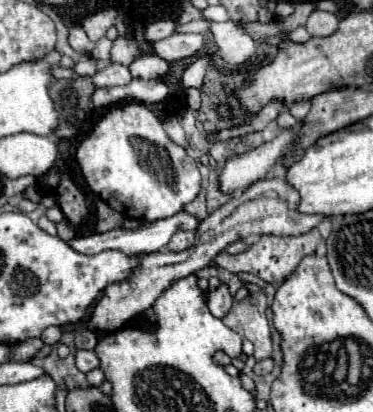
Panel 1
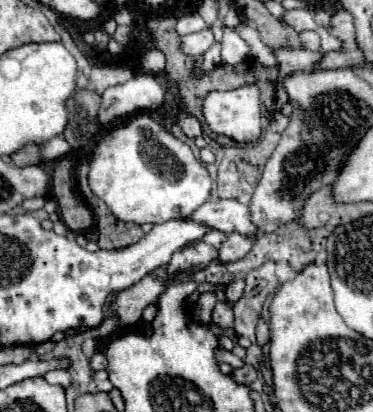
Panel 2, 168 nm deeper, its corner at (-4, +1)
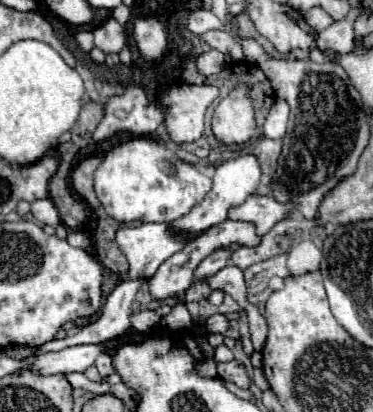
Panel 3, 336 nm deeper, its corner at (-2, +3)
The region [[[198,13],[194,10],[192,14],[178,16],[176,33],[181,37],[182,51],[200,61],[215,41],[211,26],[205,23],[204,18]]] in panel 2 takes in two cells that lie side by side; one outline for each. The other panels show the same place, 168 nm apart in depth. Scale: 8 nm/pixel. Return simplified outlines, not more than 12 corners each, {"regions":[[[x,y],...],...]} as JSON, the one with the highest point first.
{"regions":[[[198,11],[178,16],[176,33],[184,35],[210,29]],[[210,29],[181,36],[182,51],[200,61],[215,44]]]}

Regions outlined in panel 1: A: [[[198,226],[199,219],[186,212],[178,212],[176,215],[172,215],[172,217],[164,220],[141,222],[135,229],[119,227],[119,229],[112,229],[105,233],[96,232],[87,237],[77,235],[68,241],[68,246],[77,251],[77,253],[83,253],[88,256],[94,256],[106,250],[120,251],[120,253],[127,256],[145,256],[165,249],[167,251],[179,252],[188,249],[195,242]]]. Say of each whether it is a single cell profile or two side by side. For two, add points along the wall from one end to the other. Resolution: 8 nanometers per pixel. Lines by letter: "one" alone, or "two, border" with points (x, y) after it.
A: two, border (195, 233), (191, 230), (178, 229), (169, 239), (166, 248)

